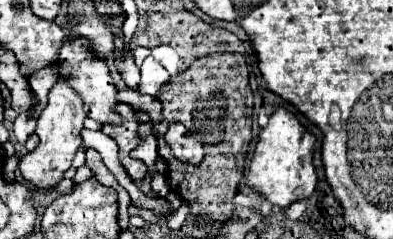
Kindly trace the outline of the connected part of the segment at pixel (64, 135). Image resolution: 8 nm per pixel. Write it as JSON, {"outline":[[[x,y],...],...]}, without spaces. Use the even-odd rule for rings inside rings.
{"outline":[[[59,75],[55,85],[51,87],[47,99],[49,99],[47,107],[41,111],[41,115],[37,119],[37,129],[35,129],[35,133],[39,135],[41,141],[35,151],[23,155],[19,161],[21,175],[27,181],[31,181],[37,189],[51,189],[63,179],[63,173],[71,167],[71,161],[73,161],[77,149],[83,143],[81,129],[83,129],[83,121],[87,119],[85,109],[81,105],[81,97],[77,97],[77,93],[73,93],[73,87],[69,85],[69,77]]]}

